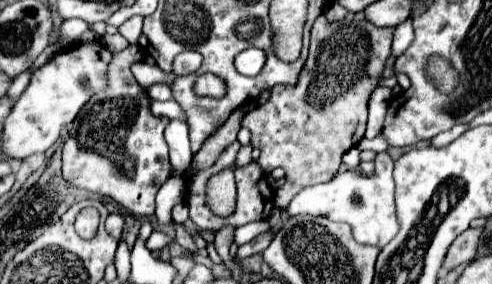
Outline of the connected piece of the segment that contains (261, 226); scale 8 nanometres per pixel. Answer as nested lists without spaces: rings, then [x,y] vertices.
[[[260,219],[260,221],[252,221],[248,225],[242,225],[234,231],[234,243],[236,245],[244,245],[250,243],[252,239],[256,239],[258,235],[264,235],[270,229],[267,219]]]

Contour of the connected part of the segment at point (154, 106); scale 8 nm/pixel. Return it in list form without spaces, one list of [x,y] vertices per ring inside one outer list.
[[[150,99],[150,109],[154,115],[164,115],[164,117],[170,117],[170,119],[180,119],[184,121],[184,115],[182,115],[182,109],[174,103],[174,99],[166,101],[166,103],[158,103],[158,101],[152,101]]]

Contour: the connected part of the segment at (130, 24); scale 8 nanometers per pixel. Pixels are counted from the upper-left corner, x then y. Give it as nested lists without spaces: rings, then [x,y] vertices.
[[[136,15],[136,17],[132,17],[132,19],[128,19],[128,21],[124,21],[124,23],[120,25],[120,33],[122,33],[130,43],[138,43],[138,37],[140,37],[140,31],[142,31],[142,19],[144,19],[144,17]]]

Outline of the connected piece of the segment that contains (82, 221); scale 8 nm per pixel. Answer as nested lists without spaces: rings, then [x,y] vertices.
[[[86,207],[76,217],[76,233],[84,239],[92,239],[98,229],[98,211],[94,207]]]

